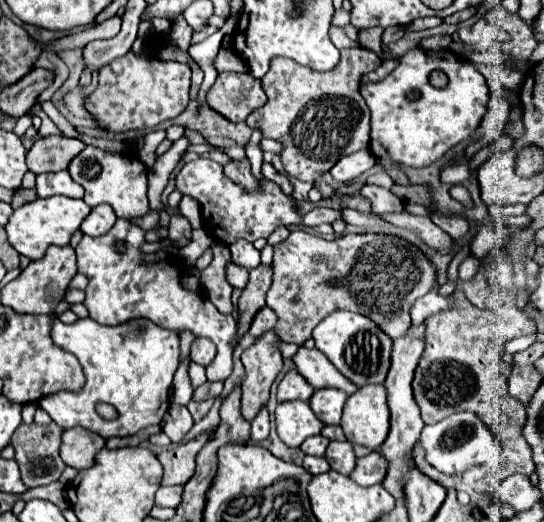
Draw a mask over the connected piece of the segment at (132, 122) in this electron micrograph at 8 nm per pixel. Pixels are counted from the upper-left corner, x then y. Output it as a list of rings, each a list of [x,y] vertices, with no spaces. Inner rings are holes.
[[[154,34],[150,38],[150,46],[144,48],[142,54],[134,54],[132,50],[128,54],[124,54],[122,58],[112,60],[110,64],[106,64],[100,72],[98,72],[98,86],[94,92],[90,92],[84,98],[84,108],[92,114],[92,118],[100,124],[100,128],[108,130],[108,132],[128,132],[128,130],[152,130],[156,128],[160,122],[172,120],[176,118],[190,102],[190,76],[192,70],[188,64],[182,62],[172,62],[172,60],[162,60],[158,56],[158,48],[160,48],[162,36]]]

